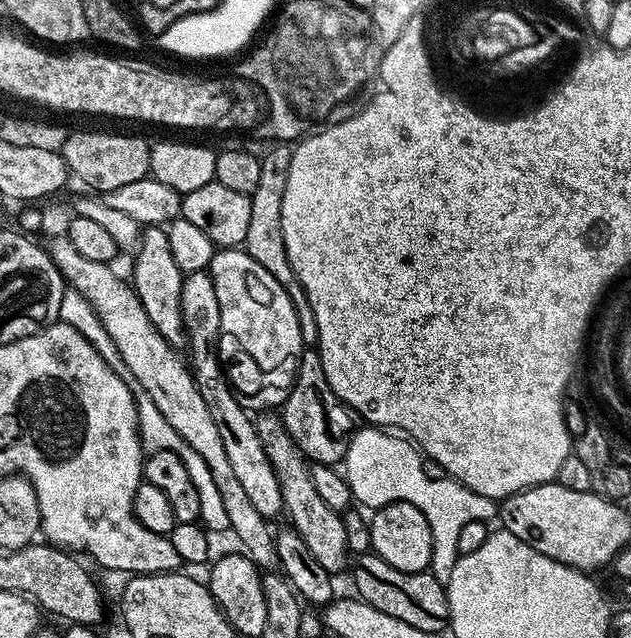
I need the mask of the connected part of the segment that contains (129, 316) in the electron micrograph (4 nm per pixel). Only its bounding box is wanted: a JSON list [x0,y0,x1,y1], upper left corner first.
[49,234,279,570]

